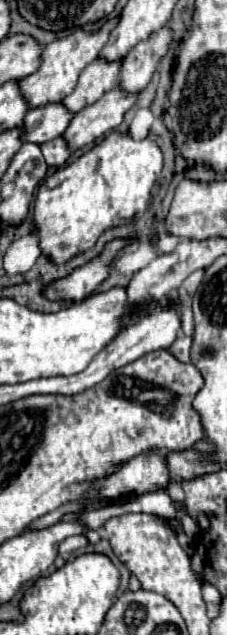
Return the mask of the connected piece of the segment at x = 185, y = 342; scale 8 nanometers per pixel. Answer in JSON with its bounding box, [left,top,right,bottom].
[170,331,192,363]

